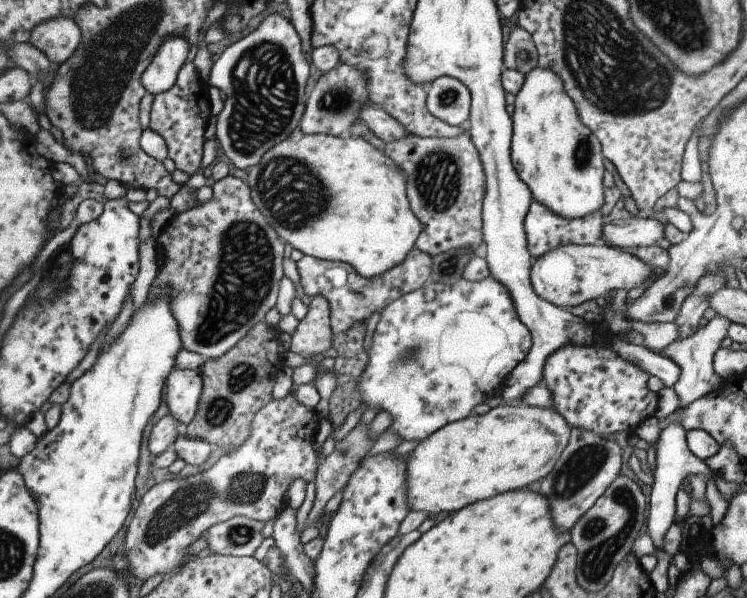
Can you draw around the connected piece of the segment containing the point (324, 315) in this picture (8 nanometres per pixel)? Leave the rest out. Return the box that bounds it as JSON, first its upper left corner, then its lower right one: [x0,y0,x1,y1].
[288,295,331,358]

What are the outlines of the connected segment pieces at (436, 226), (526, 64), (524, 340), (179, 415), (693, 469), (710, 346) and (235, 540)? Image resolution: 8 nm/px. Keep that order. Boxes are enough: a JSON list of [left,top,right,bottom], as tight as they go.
[[382,126,485,257],[502,23,538,74],[358,276,530,441],[164,368,202,428],[646,423,713,550],[654,314,731,409],[202,517,262,557]]

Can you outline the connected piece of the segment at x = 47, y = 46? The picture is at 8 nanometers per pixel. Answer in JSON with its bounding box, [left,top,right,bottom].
[28,16,80,65]

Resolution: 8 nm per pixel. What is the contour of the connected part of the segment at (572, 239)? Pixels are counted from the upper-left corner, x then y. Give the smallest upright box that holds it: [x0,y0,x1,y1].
[523,200,604,257]

